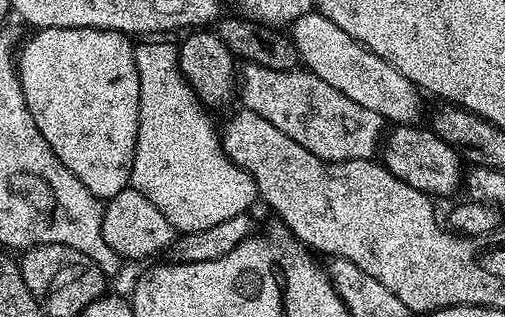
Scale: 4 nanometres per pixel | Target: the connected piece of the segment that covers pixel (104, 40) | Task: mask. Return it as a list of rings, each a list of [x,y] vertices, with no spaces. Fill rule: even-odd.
[[[45,28],[44,30],[35,30],[18,51],[17,65],[21,88],[25,92],[25,104],[29,104],[29,112],[33,116],[37,128],[41,132],[41,136],[45,136],[49,148],[53,148],[57,160],[61,160],[61,164],[65,164],[65,168],[69,168],[69,172],[73,172],[73,176],[77,176],[77,180],[81,180],[81,184],[85,184],[85,188],[89,188],[89,192],[94,198],[106,200],[117,196],[117,192],[128,189],[133,160],[135,159],[137,132],[139,131],[139,77],[137,76],[135,46],[132,39],[125,34],[118,34],[112,30],[98,30],[97,28]]]

